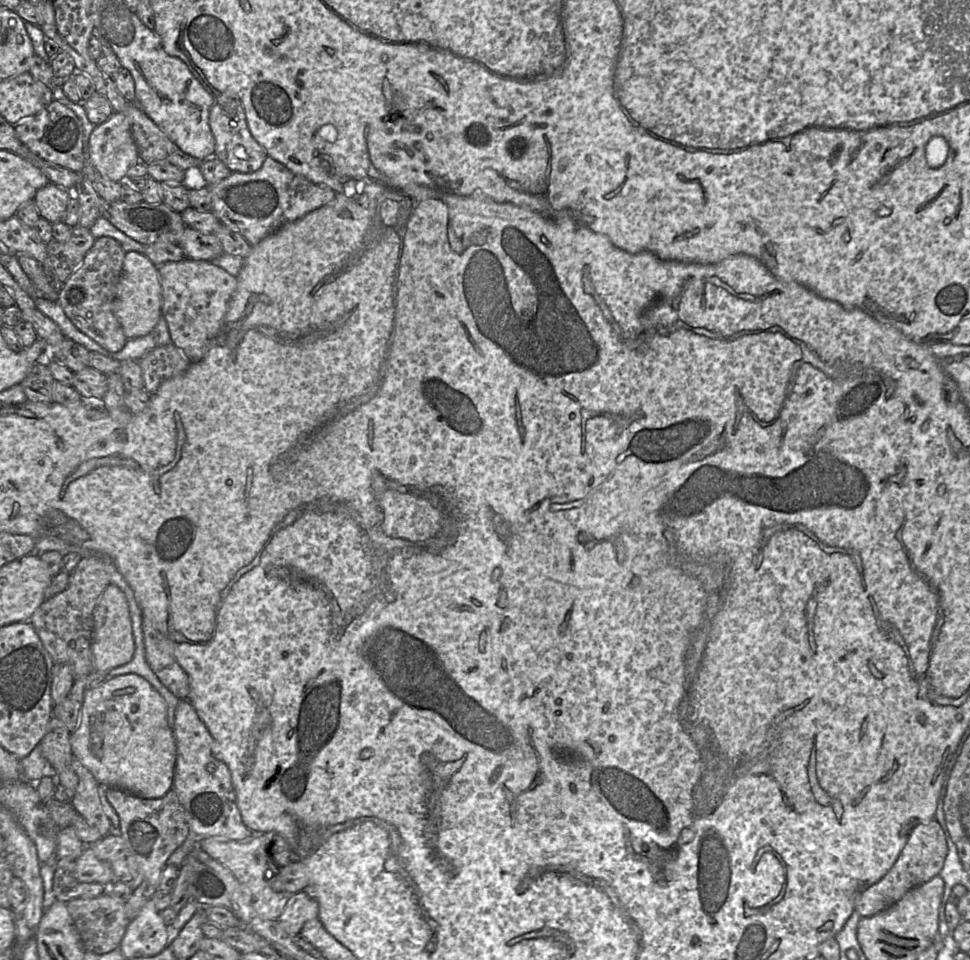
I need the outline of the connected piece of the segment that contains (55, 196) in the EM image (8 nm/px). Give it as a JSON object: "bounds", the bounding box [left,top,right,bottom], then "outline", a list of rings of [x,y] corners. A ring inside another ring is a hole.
{"bounds":[34,182,71,223],"outline":[[[51,182],[40,188],[34,197],[40,216],[50,223],[63,221],[71,194]]]}

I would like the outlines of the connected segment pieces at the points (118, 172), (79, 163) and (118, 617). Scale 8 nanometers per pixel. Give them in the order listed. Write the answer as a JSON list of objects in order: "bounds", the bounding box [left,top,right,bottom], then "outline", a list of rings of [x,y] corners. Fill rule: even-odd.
[{"bounds":[89,112,140,182],"outline":[[[114,112],[108,120],[94,127],[89,139],[89,159],[96,174],[114,182],[127,180],[127,171],[140,161],[140,157],[124,113]]]},{"bounds":[14,100,84,172],"outline":[[[57,100],[44,108],[37,115],[14,125],[20,142],[32,153],[44,160],[65,167],[74,172],[84,168],[83,126],[80,118],[68,107]]]},{"bounds":[91,584,134,673],"outline":[[[115,584],[106,587],[95,608],[91,652],[94,671],[102,673],[128,663],[133,657],[134,636],[129,604],[124,592]]]}]

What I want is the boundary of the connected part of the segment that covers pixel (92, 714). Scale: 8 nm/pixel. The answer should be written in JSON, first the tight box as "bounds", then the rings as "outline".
{"bounds":[70,673,176,798],"outline":[[[128,673],[86,690],[80,721],[70,735],[72,754],[105,787],[123,789],[142,798],[161,798],[172,789],[176,741],[168,723],[167,704],[142,676]]]}

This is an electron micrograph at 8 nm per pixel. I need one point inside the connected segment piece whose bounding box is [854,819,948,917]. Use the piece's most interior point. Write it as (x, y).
(922, 858)

